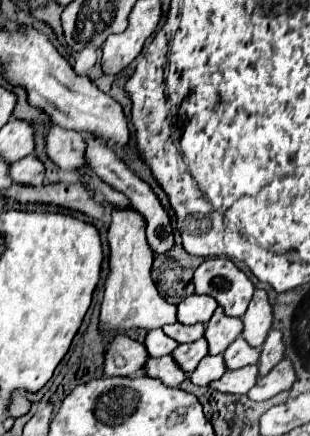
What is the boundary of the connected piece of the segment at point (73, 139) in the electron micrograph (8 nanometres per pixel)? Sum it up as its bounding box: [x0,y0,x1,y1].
[45,125,85,175]

